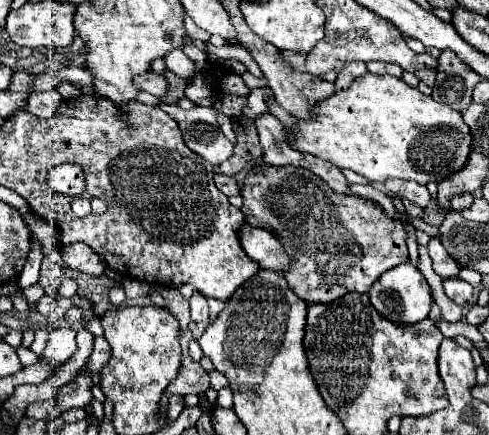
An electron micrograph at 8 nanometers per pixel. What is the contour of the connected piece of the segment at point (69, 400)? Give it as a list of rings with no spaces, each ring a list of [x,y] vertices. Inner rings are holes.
[[[82,371],[76,381],[71,381],[61,387],[55,396],[56,401],[54,409],[50,414],[51,418],[54,419],[60,416],[62,411],[66,411],[70,407],[86,407],[92,401],[90,387],[92,387],[92,381],[86,375],[86,371]]]

